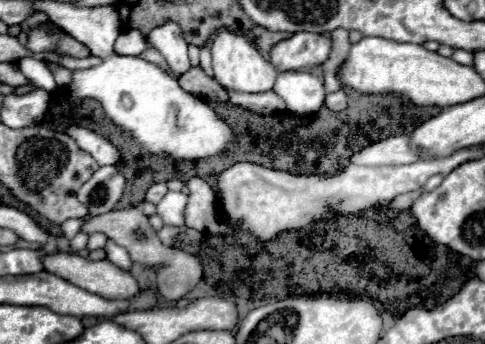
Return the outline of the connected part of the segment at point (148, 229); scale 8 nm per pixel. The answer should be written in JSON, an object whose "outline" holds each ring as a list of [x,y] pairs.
{"outline":[[[140,208],[112,210],[112,212],[106,212],[104,216],[88,218],[82,226],[82,232],[86,232],[86,234],[102,232],[102,234],[106,234],[106,238],[110,238],[118,246],[126,248],[132,262],[138,262],[138,264],[144,264],[144,266],[160,266],[156,270],[156,292],[158,292],[160,298],[164,298],[168,302],[180,300],[194,286],[198,286],[198,282],[204,278],[202,264],[198,262],[196,256],[188,256],[186,252],[180,252],[176,248],[168,248],[168,246],[160,244],[160,240],[156,236],[156,230],[148,224],[148,218],[142,214]]]}

